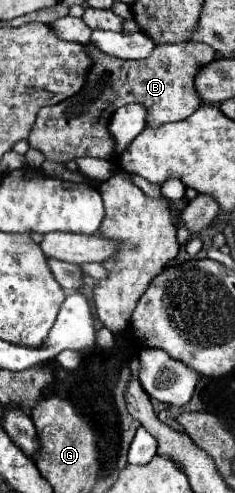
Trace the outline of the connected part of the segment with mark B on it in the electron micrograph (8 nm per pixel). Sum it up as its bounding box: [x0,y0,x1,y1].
[29,41,215,163]

